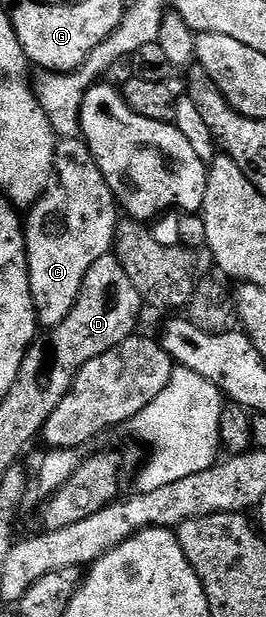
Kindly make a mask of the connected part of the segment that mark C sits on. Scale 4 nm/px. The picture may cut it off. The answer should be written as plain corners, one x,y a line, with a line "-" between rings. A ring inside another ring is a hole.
82,138
59,139
55,145
53,182
47,192
26,212
23,229
29,289
35,302
35,317
40,328
56,327
61,325
61,321
65,321
65,317
69,317
81,293
85,273
89,273
93,261
101,261
101,257
112,254
115,245
115,226
119,224
120,218
121,211
116,204
115,195
109,189
86,143

